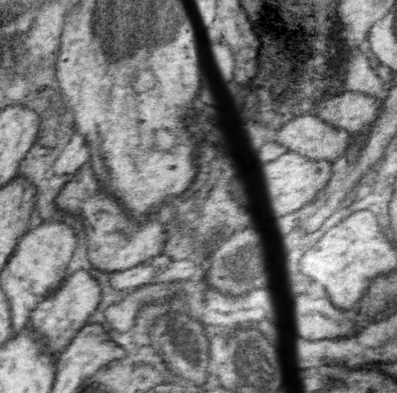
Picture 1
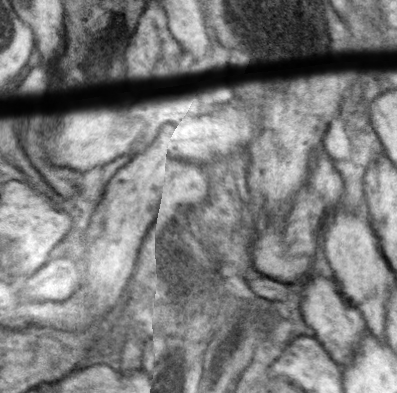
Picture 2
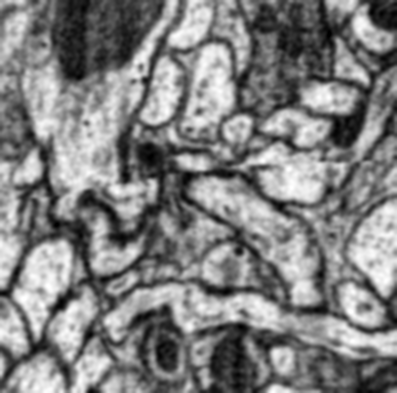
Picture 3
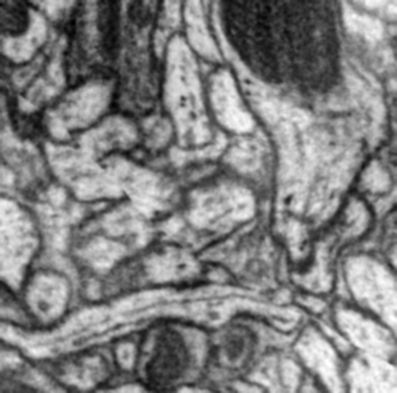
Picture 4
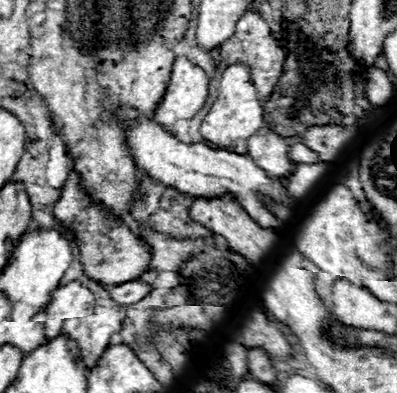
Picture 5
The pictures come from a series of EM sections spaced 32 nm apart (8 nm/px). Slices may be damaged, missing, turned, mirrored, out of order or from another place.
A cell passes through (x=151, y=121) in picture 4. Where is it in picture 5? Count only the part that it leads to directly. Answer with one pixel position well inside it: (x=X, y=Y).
(x=267, y=151)

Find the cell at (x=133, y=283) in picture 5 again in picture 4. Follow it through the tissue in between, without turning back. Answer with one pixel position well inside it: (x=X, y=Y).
(x=314, y=304)

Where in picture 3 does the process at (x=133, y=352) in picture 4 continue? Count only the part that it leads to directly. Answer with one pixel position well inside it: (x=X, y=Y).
(x=283, y=356)

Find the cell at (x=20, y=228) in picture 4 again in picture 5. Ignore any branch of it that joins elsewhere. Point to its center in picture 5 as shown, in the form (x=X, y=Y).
(x=338, y=237)

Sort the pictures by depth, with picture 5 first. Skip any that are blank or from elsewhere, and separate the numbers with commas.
5, 2, 1, 3, 4

